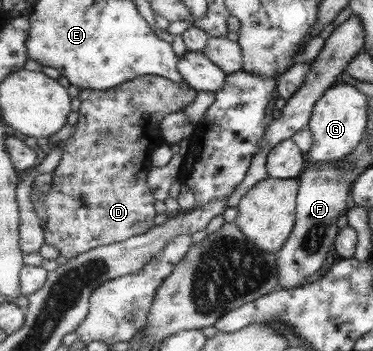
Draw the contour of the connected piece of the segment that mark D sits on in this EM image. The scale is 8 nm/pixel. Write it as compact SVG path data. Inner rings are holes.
M159 75L137 77L137 80L129 81L111 90L94 91L85 89L81 91L78 98L82 103L78 111L79 120L74 126L75 132L73 132L73 134L65 141L57 143L59 147L63 146L61 160L53 171L52 182L48 193L44 194L43 192L40 192L48 217L44 226L46 243L58 247L61 250L62 255L70 260L82 253L87 253L90 249L95 249L102 245L111 245L117 242L128 241L131 237L136 237L137 235L151 231L155 226L153 221L155 221L155 215L157 213L157 211L155 211L156 197L146 184L146 177L153 167L151 155L155 153L155 149L159 149L161 145L170 145L169 143L166 143L161 135L160 123L166 115L182 111L182 109L185 109L188 105L193 104L195 97L197 97L197 93L197 90L191 88L187 83L177 84L171 80L167 80L167 77L161 77Z

